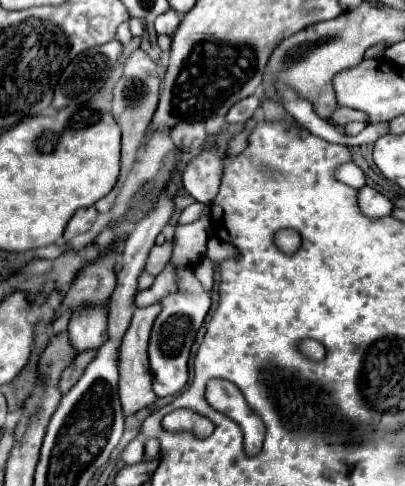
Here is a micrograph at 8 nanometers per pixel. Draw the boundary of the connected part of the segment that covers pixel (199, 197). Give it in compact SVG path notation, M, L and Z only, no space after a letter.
M215 148L201 150L183 172L185 190L197 202L211 204L221 184L223 166L225 166L225 150L215 150Z

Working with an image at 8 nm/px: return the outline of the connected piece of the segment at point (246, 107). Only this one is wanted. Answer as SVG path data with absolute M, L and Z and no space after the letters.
M259 96L243 98L241 102L237 102L237 104L229 110L227 122L231 122L231 124L237 124L237 122L245 124L245 122L249 122L249 120L253 118L253 114L255 114L257 108L259 108Z

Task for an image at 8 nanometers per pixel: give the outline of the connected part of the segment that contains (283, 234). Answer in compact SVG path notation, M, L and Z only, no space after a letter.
M285 229L275 234L274 242L283 252L295 252L301 246L301 236L294 230Z

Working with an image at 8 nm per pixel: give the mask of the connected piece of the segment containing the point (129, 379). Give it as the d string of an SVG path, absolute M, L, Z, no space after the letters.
M153 304L149 308L137 308L133 314L133 322L123 338L121 360L119 360L119 398L121 398L125 416L131 416L137 410L141 410L157 400L155 392L151 390L151 368L149 368L149 360L147 360L147 342L149 342L149 332L151 332L153 320L157 318L159 312L161 312L159 304Z

